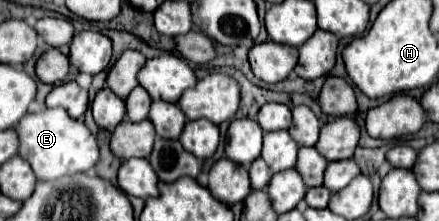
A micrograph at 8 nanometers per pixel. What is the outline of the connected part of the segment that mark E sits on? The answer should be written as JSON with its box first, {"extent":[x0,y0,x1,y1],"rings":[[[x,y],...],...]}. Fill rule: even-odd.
{"extent":[16,107,100,181],"rings":[[[62,107],[44,109],[40,113],[26,113],[16,127],[18,133],[18,155],[30,163],[36,179],[54,181],[64,175],[74,175],[80,171],[92,171],[100,153],[94,135],[84,125],[84,121],[72,119]]]}

